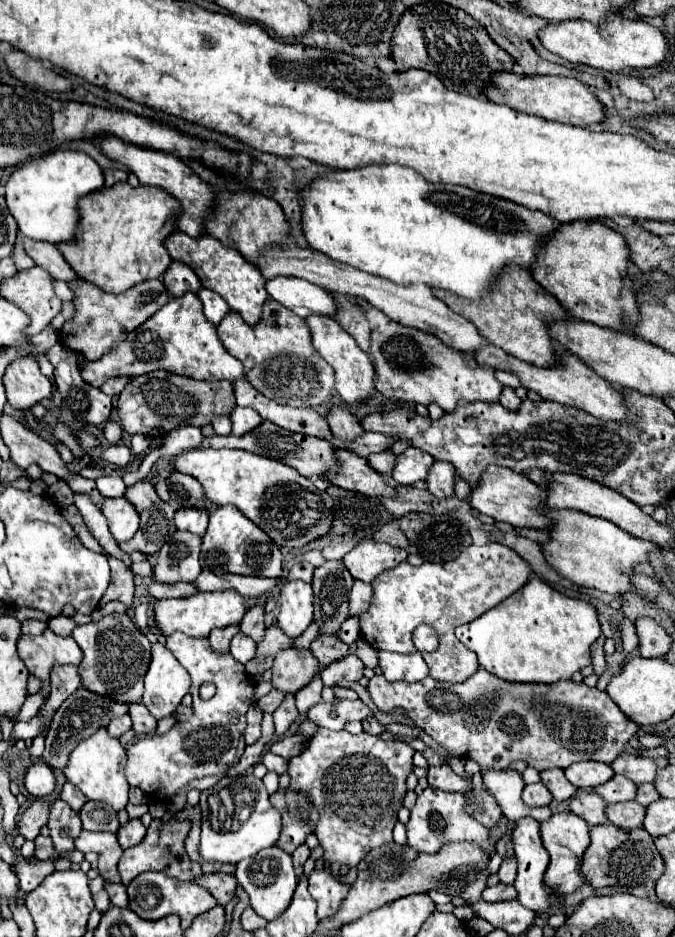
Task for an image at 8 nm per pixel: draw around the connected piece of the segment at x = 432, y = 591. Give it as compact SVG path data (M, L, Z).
M488 542L484 546L472 544L450 562L424 562L422 566L402 562L394 570L380 574L378 582L372 582L372 604L364 614L360 614L362 636L376 650L412 654L416 652L412 642L414 628L428 624L436 630L440 640L434 652L422 652L430 676L442 682L464 682L478 670L478 658L454 636L454 628L470 622L472 618L484 614L492 606L518 592L520 586L530 580L530 576L532 566L512 548L498 542Z

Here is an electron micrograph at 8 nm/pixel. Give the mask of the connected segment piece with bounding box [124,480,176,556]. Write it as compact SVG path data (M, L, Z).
M144 480L128 486L124 492L124 498L140 514L140 530L148 528L148 532L140 532L140 534L144 534L144 540L126 542L124 550L126 552L140 550L150 556L158 554L158 550L164 546L164 542L168 542L168 538L172 538L172 534L176 532L174 508L170 504L162 502L158 498L154 486Z

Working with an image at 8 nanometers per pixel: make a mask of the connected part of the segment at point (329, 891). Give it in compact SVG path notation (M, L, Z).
M314 870L308 878L310 894L318 904L318 918L332 916L348 894L348 886L336 880L328 870Z

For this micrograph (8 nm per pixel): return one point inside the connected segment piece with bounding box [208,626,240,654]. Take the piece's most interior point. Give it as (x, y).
(219, 639)

